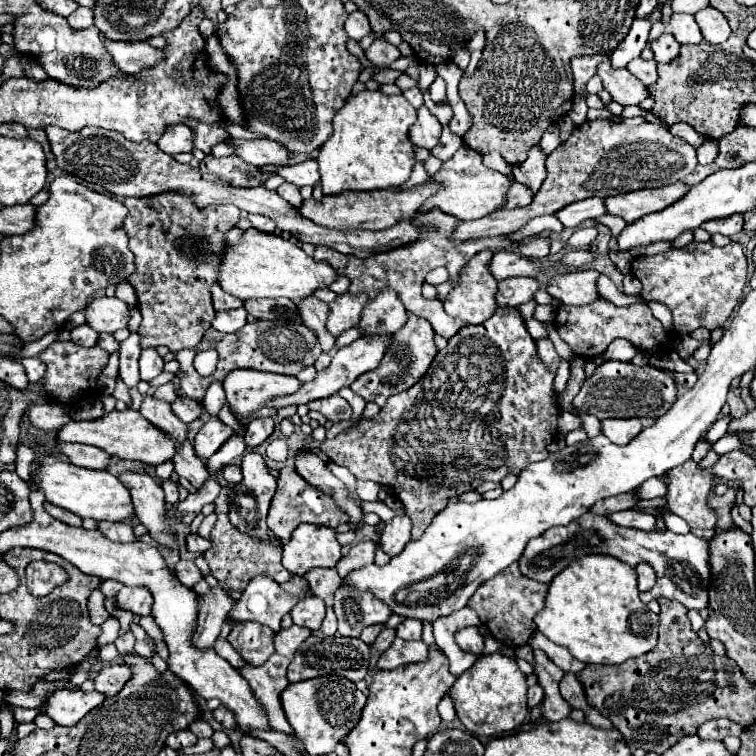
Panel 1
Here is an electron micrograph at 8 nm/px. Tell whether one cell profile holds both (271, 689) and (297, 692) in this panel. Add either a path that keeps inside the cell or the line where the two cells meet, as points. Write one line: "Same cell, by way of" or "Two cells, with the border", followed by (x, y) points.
Two cells, with the border (290, 684), (281, 695), (281, 705), (283, 706), (283, 711), (285, 717), (287, 718), (287, 721), (289, 722), (289, 725), (293, 728), (294, 734)

